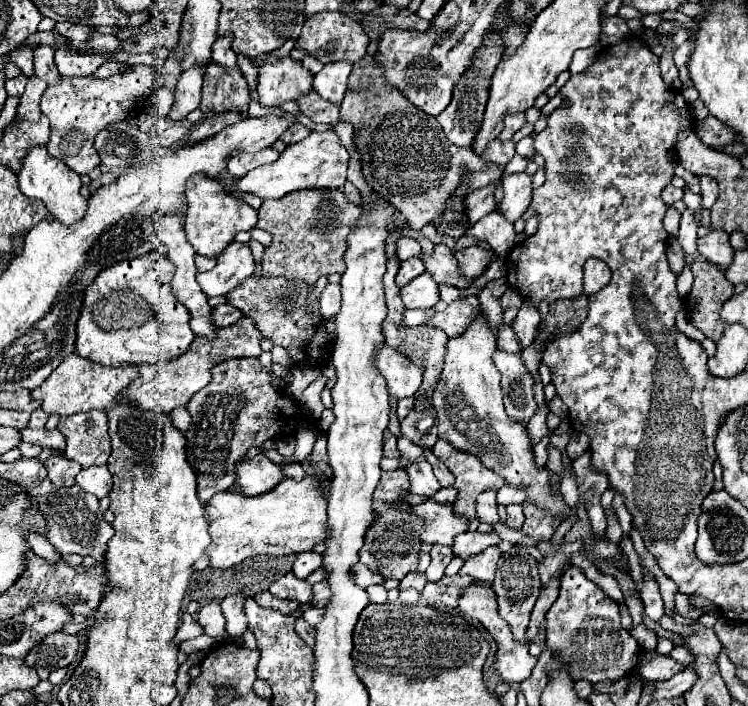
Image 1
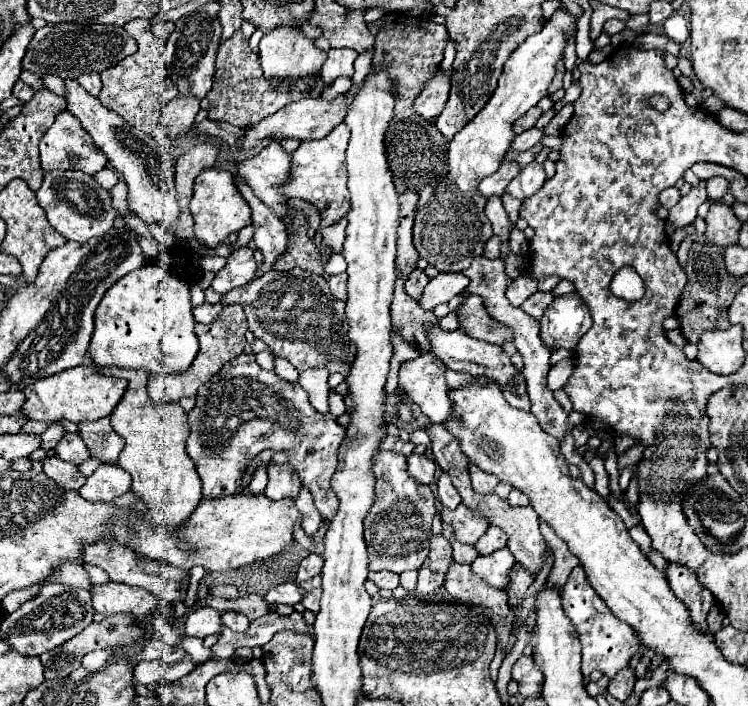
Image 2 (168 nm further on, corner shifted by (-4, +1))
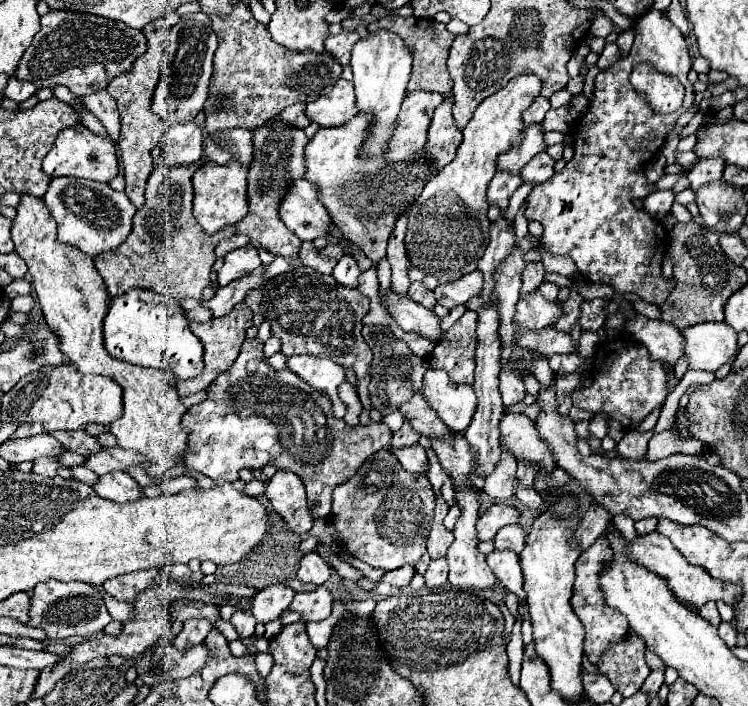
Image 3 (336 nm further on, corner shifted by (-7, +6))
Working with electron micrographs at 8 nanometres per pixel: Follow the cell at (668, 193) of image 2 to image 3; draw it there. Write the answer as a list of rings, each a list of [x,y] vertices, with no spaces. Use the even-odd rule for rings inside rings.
[[[666,189],[666,191],[652,191],[652,195],[648,195],[644,199],[644,207],[646,211],[656,219],[656,221],[662,221],[664,215],[670,211],[674,203],[674,191],[672,189]]]

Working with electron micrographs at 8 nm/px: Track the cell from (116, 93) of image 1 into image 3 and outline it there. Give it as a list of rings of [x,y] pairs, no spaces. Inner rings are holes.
[[[72,125],[60,131],[54,141],[54,147],[44,157],[44,171],[50,177],[84,177],[100,183],[110,183],[118,175],[118,157],[116,145],[110,137],[102,137],[86,129],[84,125]]]

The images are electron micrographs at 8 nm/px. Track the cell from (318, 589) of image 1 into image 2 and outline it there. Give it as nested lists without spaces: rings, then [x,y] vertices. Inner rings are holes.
[[[311,590],[311,592],[307,592],[307,594],[303,596],[301,604],[303,604],[307,610],[311,610],[311,612],[315,612],[315,614],[317,614],[319,600],[321,600],[321,590]]]

